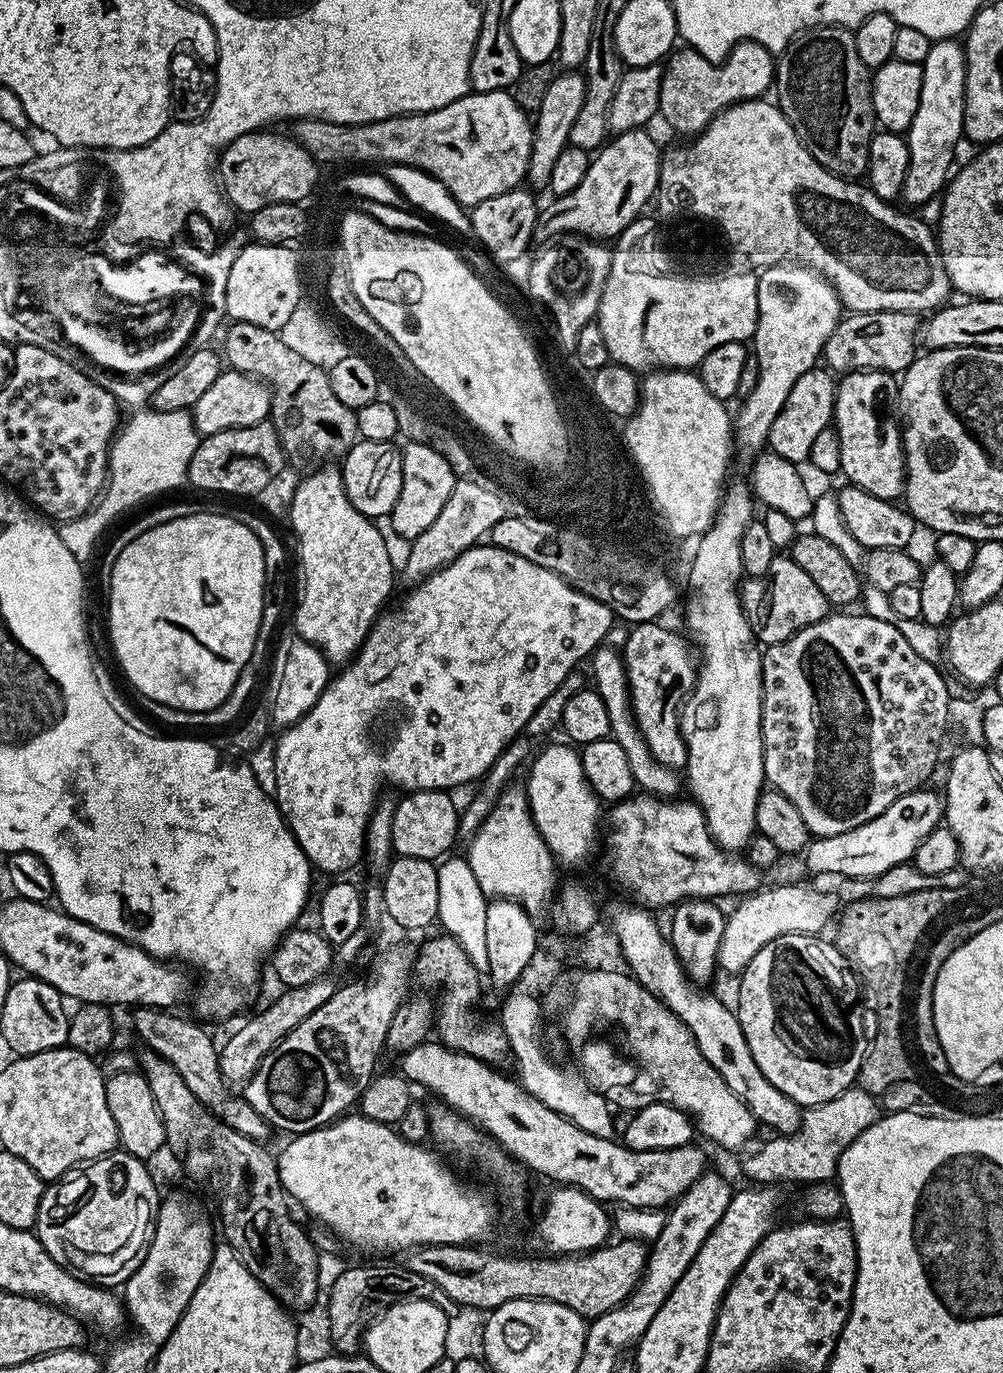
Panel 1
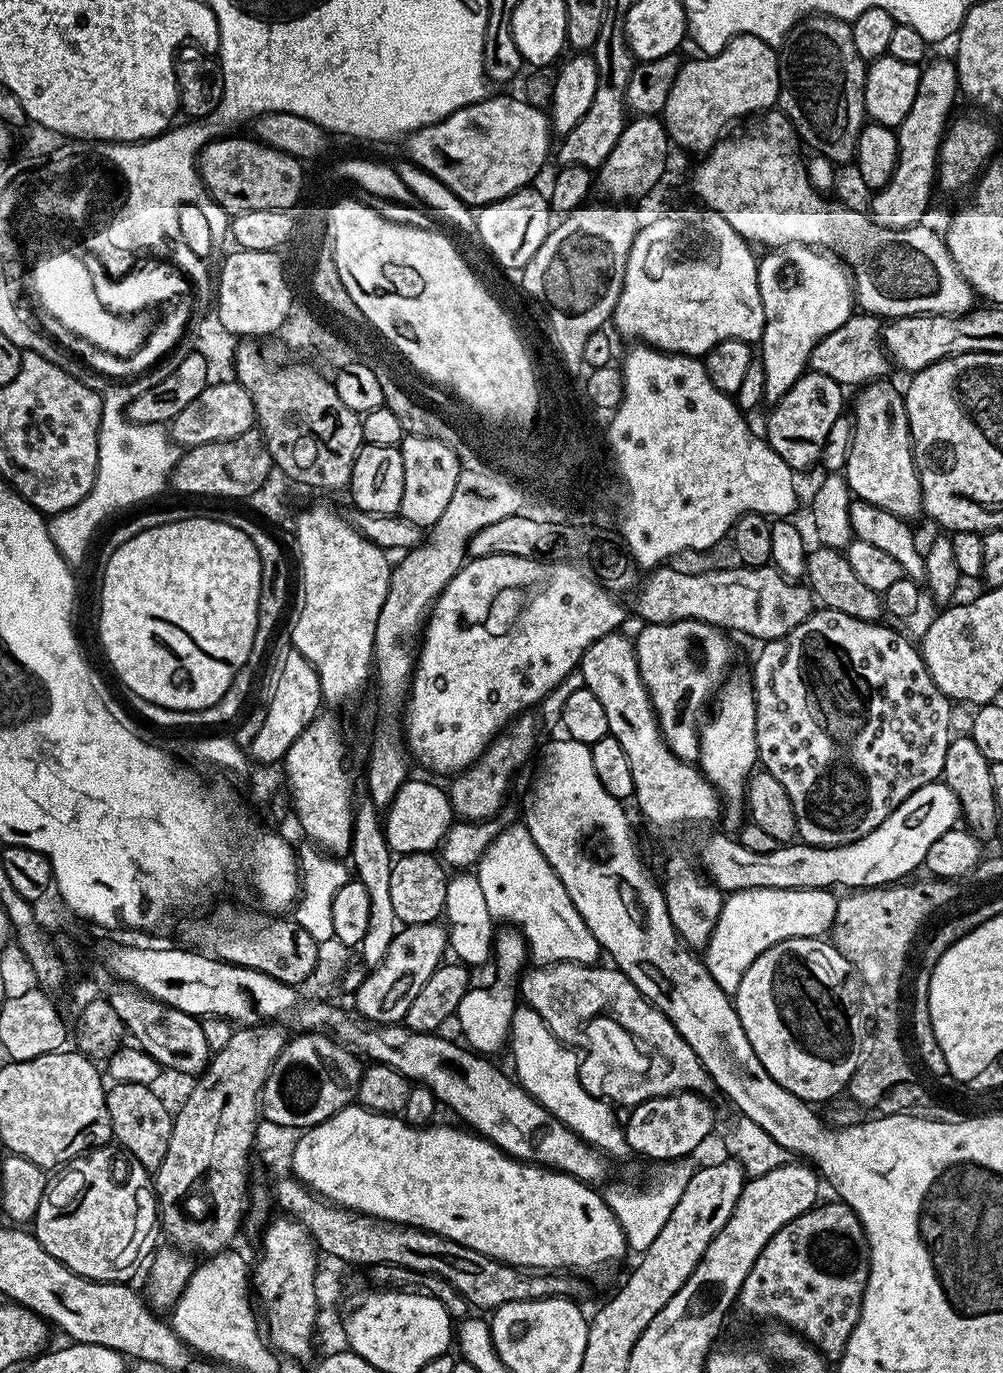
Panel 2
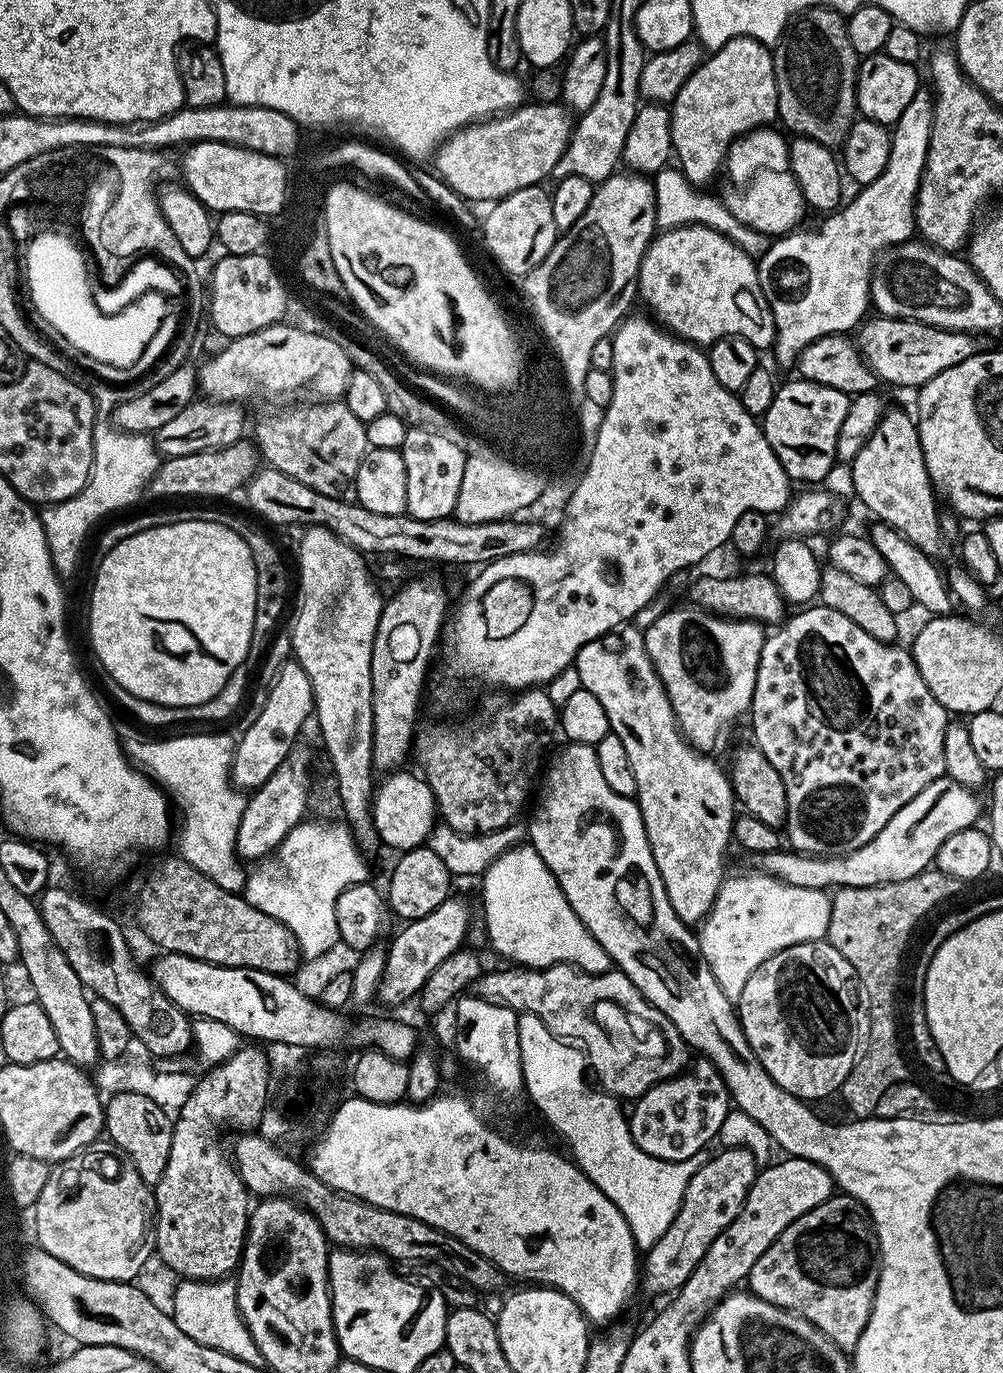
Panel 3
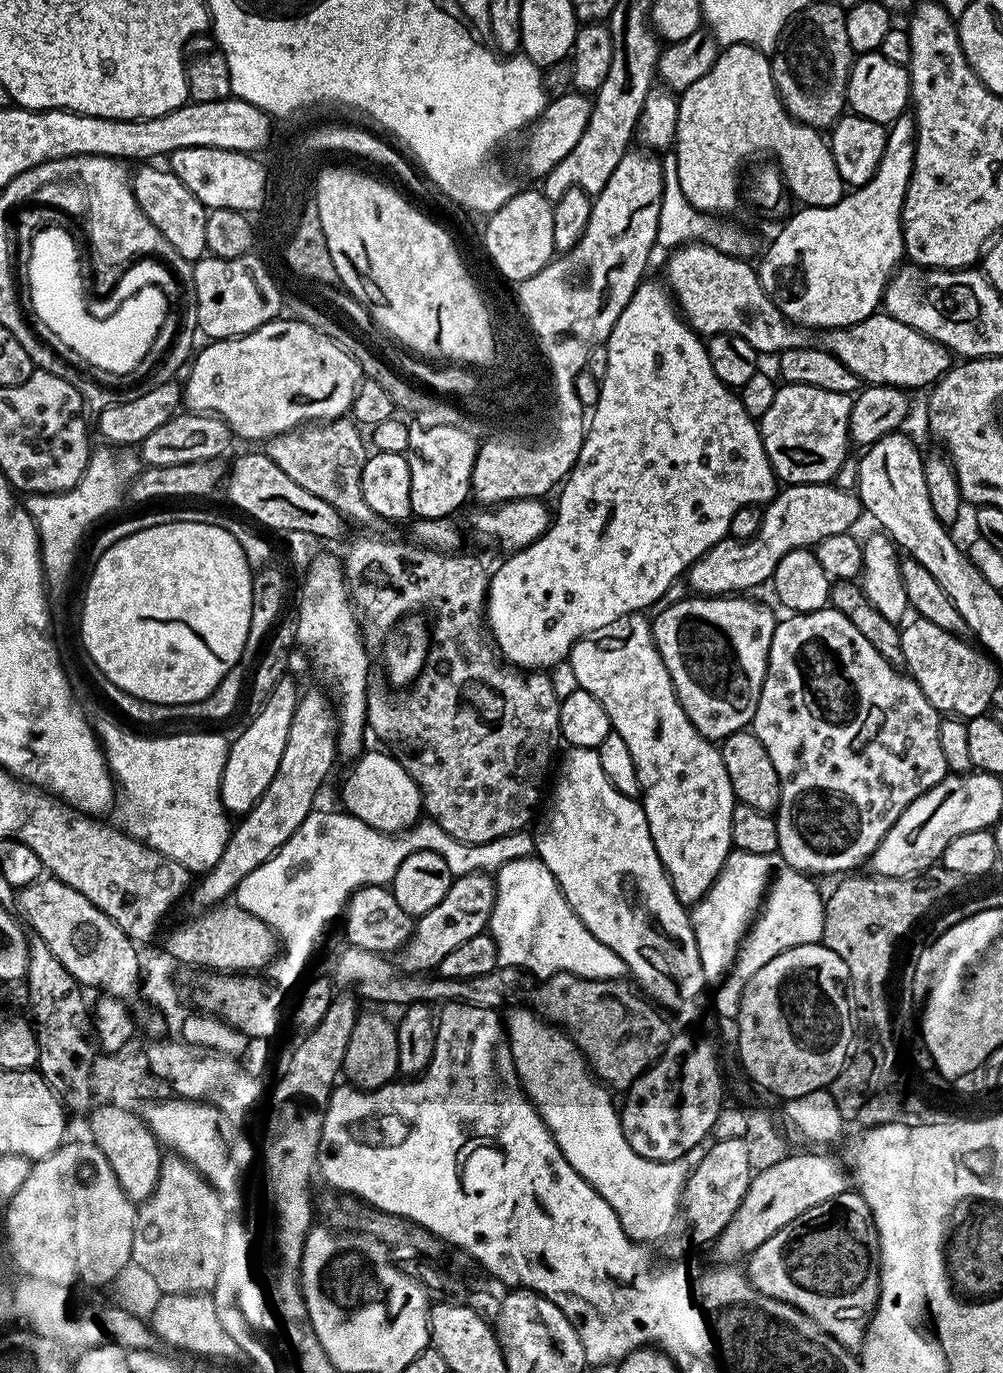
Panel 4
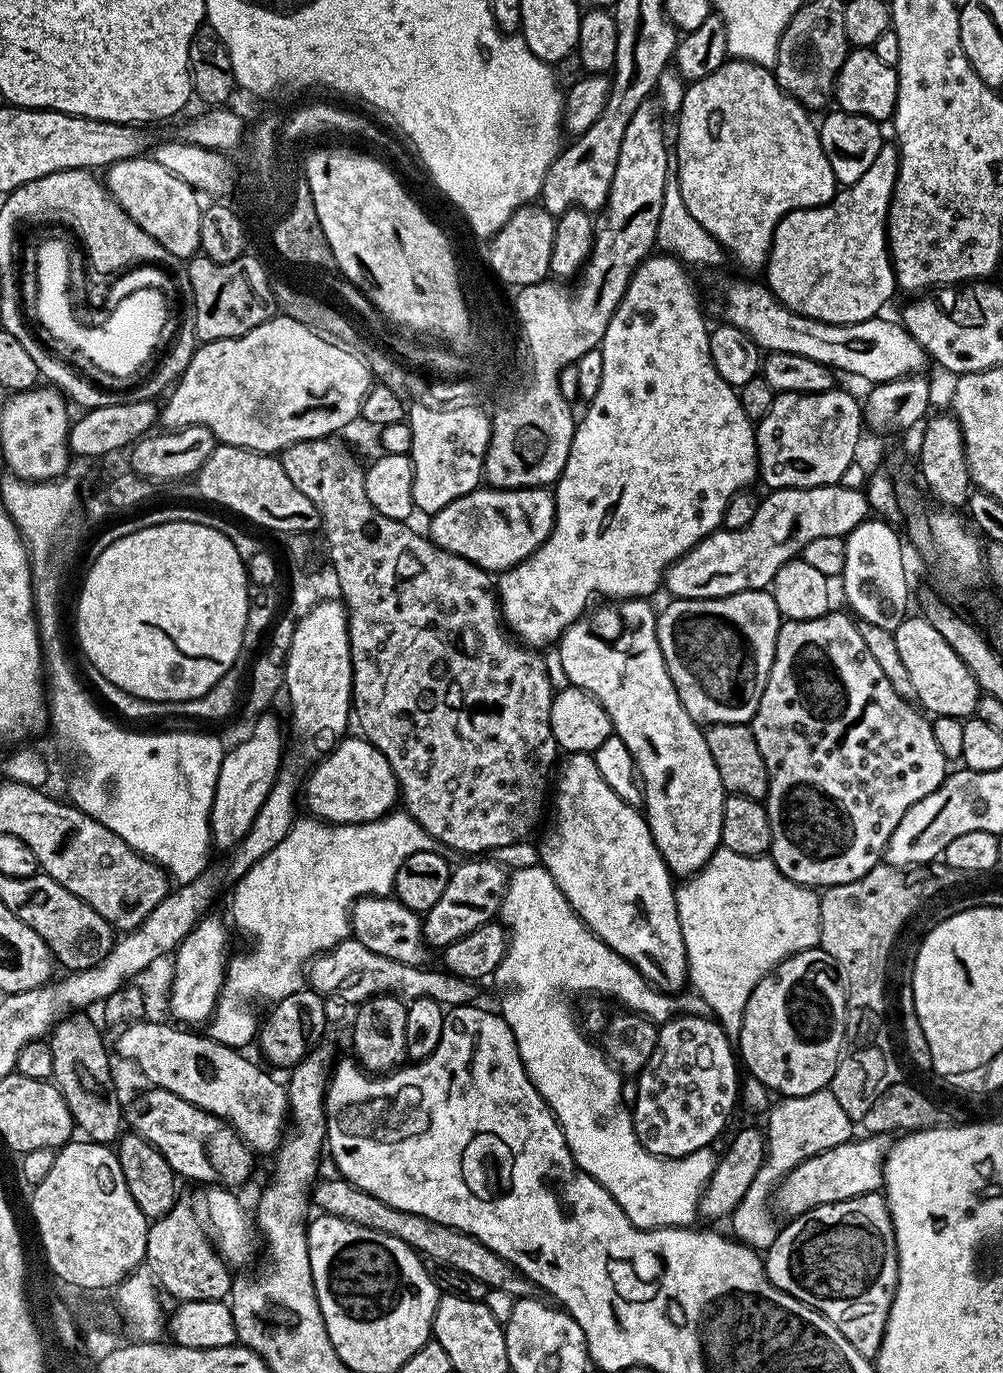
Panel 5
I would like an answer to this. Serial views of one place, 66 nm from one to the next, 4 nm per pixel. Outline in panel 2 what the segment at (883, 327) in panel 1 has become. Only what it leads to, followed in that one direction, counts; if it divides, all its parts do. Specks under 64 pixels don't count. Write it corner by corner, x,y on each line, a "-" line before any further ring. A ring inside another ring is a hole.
853,314
834,334
826,334
818,346
814,346
810,361
811,371
834,378
841,386
875,384
889,374
890,361
882,343
882,320
879,316

